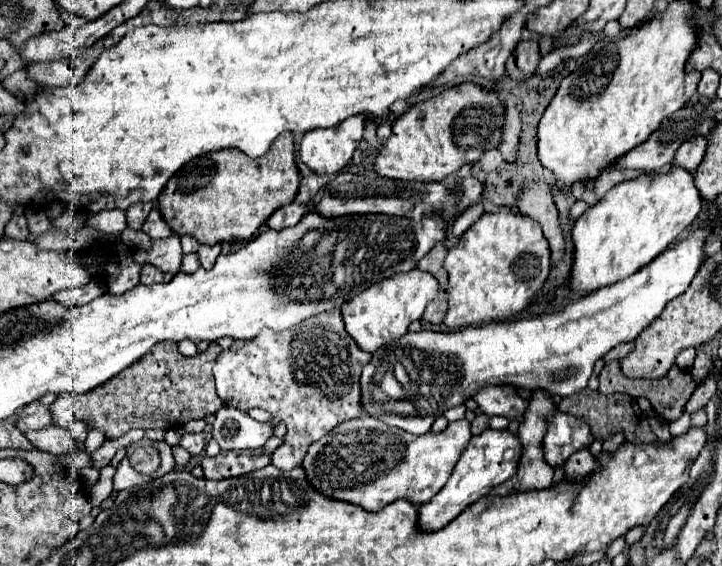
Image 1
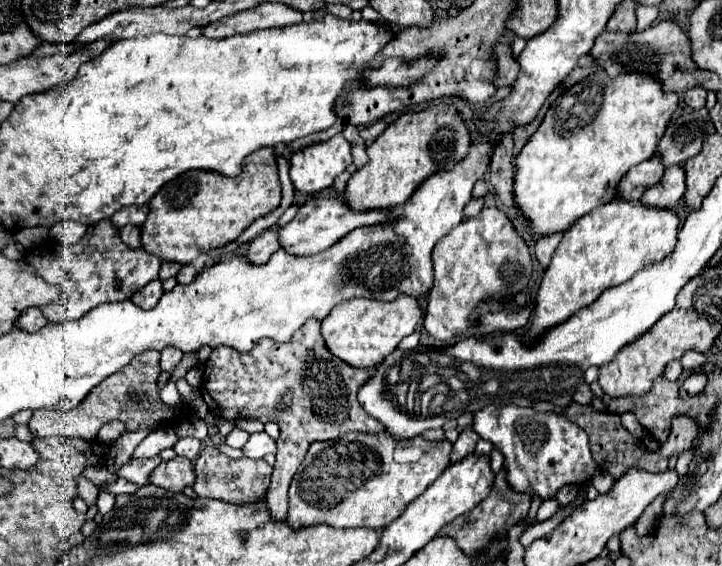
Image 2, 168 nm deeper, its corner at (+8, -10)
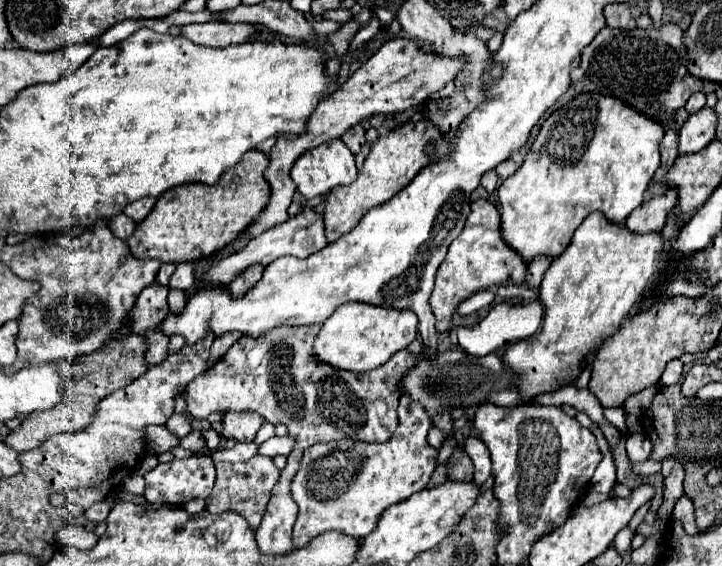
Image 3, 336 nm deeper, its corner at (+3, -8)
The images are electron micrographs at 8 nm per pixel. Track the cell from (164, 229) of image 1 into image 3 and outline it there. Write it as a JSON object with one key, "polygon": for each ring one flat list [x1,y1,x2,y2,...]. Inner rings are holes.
{"polygon":[[118,214,118,216,110,218,110,228,112,228,112,232,114,232,118,238,122,238,122,240,126,242,126,240,134,234,136,222,134,222,132,218,124,216,124,214]]}

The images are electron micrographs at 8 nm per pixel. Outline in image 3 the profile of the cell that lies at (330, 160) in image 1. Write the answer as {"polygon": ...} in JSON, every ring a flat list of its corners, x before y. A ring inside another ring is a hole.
{"polygon":[[330,140,324,142,318,148,312,148,304,152,292,166,292,180,298,186,298,192,304,198,314,198,314,196,324,196,328,194,334,186,350,184,356,178,356,166,354,166,354,154,346,148,342,140]]}

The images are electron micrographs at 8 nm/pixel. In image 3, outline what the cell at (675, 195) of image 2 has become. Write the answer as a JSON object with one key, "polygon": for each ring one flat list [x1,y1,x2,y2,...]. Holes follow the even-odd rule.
{"polygon":[[666,184,666,194,654,196,652,200,642,202,626,220,626,226,634,232,658,232,664,228,668,214,678,204,678,190,672,184]]}

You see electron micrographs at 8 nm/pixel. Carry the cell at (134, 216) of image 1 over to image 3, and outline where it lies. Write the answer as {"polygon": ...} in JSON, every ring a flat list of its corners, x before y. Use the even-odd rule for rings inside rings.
{"polygon":[[140,198,140,200,132,202,130,206,126,206,124,214,130,216,130,218,134,218,134,222,142,222,150,214,154,202,156,202,156,198]]}

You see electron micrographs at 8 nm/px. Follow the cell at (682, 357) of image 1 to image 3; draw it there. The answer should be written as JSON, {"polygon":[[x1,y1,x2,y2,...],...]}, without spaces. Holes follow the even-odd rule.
{"polygon":[[672,360,668,366,666,366,666,370,664,370,664,374,662,374,662,384,666,384,666,386,670,386,670,384,676,384,676,382,680,382,680,376,682,376,682,362,680,360]]}

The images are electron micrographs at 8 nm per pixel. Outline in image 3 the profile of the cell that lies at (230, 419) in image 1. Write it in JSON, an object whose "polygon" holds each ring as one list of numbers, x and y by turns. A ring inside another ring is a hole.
{"polygon":[[272,436,270,440,266,440,266,442,260,444,258,452,260,452,262,456,268,456,268,458,274,458,276,454,288,456,290,450,292,450,292,444,294,444,294,438,292,438,292,436,282,436,282,438]]}

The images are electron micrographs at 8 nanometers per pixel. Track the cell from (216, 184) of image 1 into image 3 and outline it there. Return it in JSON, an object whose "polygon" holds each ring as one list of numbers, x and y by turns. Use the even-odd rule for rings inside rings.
{"polygon":[[250,150,244,154,244,158,228,168,220,180,212,186,208,184,180,184,170,188,168,192,164,192,154,210,146,216,146,220,142,220,142,224,138,224,136,232,128,238,128,246,132,250,132,254,136,258,156,258,160,262,172,262,172,264,180,264,180,262,194,262,200,260,204,256,210,256,212,252,224,248,226,244,230,244,232,240,236,240,240,234,246,232,246,228,260,216,260,212,266,208,268,204,268,196,270,196,270,184,264,178,264,172,268,168,268,156,260,150]]}

